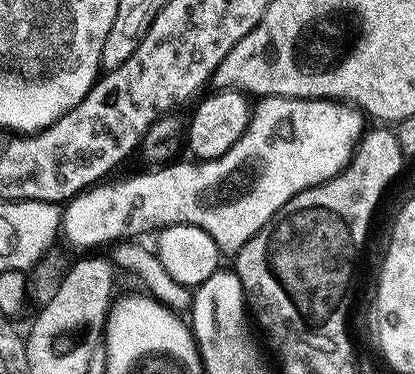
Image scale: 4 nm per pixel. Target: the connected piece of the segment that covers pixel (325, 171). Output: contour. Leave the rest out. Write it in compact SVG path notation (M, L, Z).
M271 97L262 99L258 104L261 105L252 109L243 138L239 138L239 142L235 142L235 146L231 146L231 150L223 154L223 158L202 163L202 173L183 173L182 184L173 188L173 201L165 200L161 208L157 208L157 178L151 172L133 176L130 180L121 180L118 184L102 183L69 201L63 212L64 241L67 240L73 248L101 250L104 249L101 248L104 244L117 246L122 242L133 242L141 238L137 236L149 236L154 231L153 236L159 226L185 225L197 228L199 232L206 231L222 253L239 253L296 196L309 188L334 180L357 155L357 145L367 131L365 113L344 102Z

